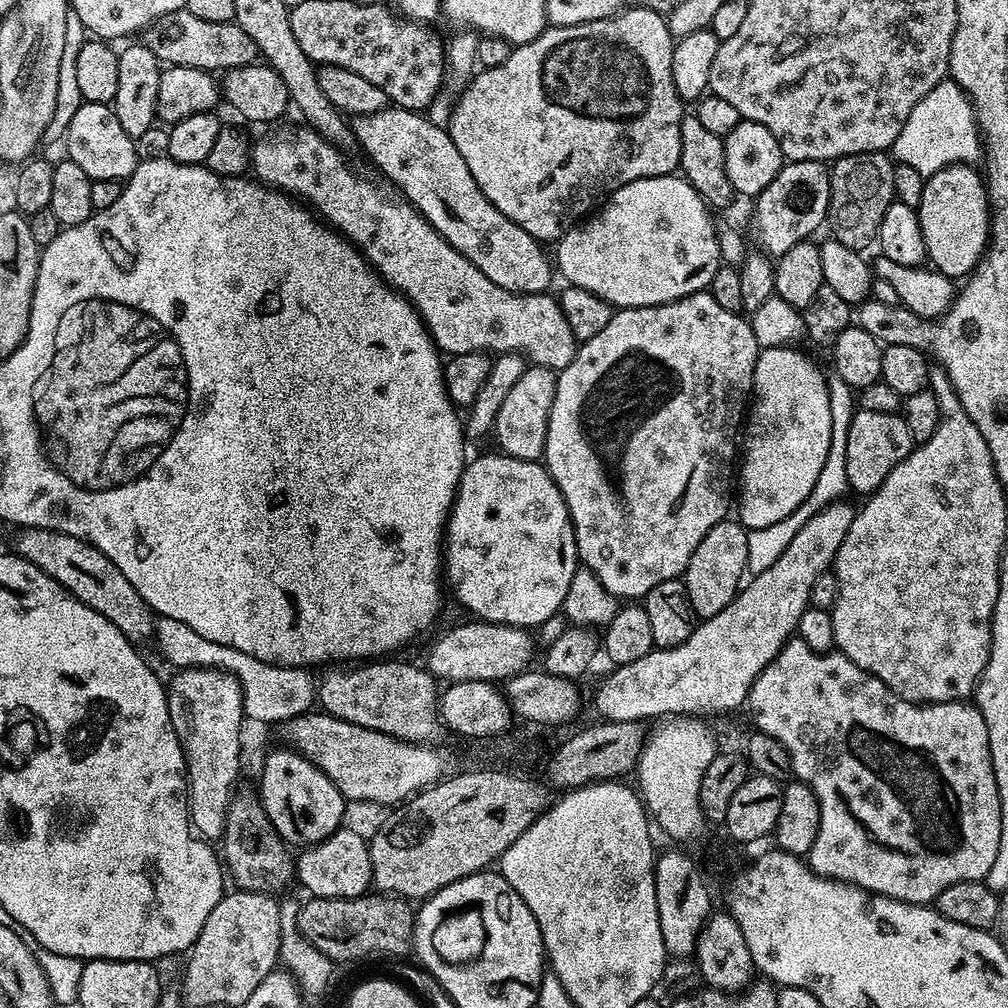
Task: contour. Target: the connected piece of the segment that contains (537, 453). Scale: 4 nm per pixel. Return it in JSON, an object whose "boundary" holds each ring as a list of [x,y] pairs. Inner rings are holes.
{"boundary":[[[525,367],[522,378],[518,378],[510,394],[506,394],[506,402],[502,402],[502,410],[498,410],[494,429],[494,437],[500,443],[499,451],[503,455],[513,456],[515,460],[534,461],[543,457],[550,406],[554,406],[556,377],[557,373],[551,368]]]}

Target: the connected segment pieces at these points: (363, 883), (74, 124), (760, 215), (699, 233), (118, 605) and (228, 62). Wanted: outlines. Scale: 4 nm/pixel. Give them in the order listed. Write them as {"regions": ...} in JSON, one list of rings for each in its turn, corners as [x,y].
{"regions":[[[[342,826],[317,844],[305,847],[296,858],[294,872],[297,881],[309,891],[311,897],[334,897],[352,899],[363,896],[371,887],[372,867],[365,837]]],[[[83,103],[74,118],[70,119],[66,133],[67,142],[67,159],[82,166],[82,170],[86,170],[92,180],[127,181],[138,163],[137,141],[128,136],[126,130],[122,130],[115,112],[106,104]]],[[[789,160],[778,170],[774,182],[755,197],[756,217],[752,228],[756,231],[759,251],[779,258],[790,246],[805,243],[828,218],[830,202],[830,168],[818,160]]],[[[679,175],[644,176],[641,180],[630,182],[626,186],[619,188],[616,192],[613,192],[611,196],[607,197],[603,207],[595,214],[589,215],[579,226],[569,227],[555,245],[555,248],[557,248],[556,260],[554,256],[554,264],[558,269],[559,275],[561,272],[561,274],[568,279],[565,281],[567,281],[571,287],[588,290],[594,293],[598,298],[602,298],[607,304],[615,306],[617,309],[645,308],[646,306],[654,306],[655,304],[669,304],[670,302],[680,300],[684,296],[689,296],[695,292],[705,291],[705,289],[711,285],[714,274],[722,267],[719,238],[717,236],[718,228],[716,224],[712,225],[712,220],[708,215],[710,215],[710,209],[708,205],[704,203],[703,198],[692,189],[692,185],[689,184],[687,180],[681,178]]],[[[20,526],[20,529],[13,534],[12,544],[16,547],[13,548],[15,555],[38,566],[38,570],[54,578],[54,582],[58,582],[74,598],[78,598],[78,602],[90,606],[90,610],[114,622],[114,626],[118,626],[118,630],[122,630],[122,634],[133,644],[140,646],[143,645],[143,640],[153,639],[154,613],[152,609],[137,594],[134,586],[126,582],[126,574],[122,574],[122,570],[118,570],[118,566],[114,566],[114,562],[110,562],[110,558],[106,558],[102,550],[98,550],[82,538],[74,538],[65,532],[56,532],[52,528],[29,528],[27,526]]],[[[181,10],[172,13],[167,22],[157,23],[151,32],[156,40],[160,40],[164,36],[165,44],[162,56],[168,62],[186,64],[205,70],[217,70],[216,68],[227,70],[244,68],[247,64],[257,63],[258,60],[254,39],[250,38],[245,30],[242,30],[242,26],[230,20],[211,24],[202,22],[202,18],[194,18],[194,14],[190,14],[186,10]]]]}

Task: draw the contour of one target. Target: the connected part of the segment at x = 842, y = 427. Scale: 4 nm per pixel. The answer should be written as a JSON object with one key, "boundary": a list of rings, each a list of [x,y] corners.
{"boundary":[[[835,374],[829,375],[827,381],[830,400],[830,454],[826,454],[826,466],[822,466],[822,474],[818,474],[818,482],[814,482],[814,490],[806,498],[806,502],[802,502],[802,506],[798,506],[798,510],[794,510],[794,514],[782,518],[782,522],[778,522],[774,526],[754,528],[749,531],[746,565],[749,573],[755,574],[769,568],[778,558],[778,554],[782,554],[782,550],[786,550],[786,546],[790,546],[790,538],[794,538],[794,534],[798,534],[798,530],[802,530],[802,526],[806,526],[806,522],[810,518],[814,518],[828,504],[837,503],[843,497],[840,495],[849,491],[846,478],[846,438],[854,411],[854,389]]]}

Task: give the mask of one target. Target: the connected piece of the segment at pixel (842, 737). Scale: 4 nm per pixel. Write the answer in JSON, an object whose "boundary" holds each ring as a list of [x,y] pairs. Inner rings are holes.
{"boundary":[[[793,638],[784,645],[779,654],[769,662],[748,691],[746,708],[752,711],[755,731],[765,732],[788,752],[790,772],[801,784],[807,784],[818,798],[820,821],[814,846],[809,850],[806,863],[813,872],[827,880],[838,880],[842,884],[853,884],[878,896],[889,896],[904,904],[931,905],[947,888],[967,880],[983,881],[1000,845],[1000,799],[998,786],[994,782],[994,766],[990,762],[990,742],[986,738],[986,722],[972,702],[950,704],[914,704],[891,692],[877,676],[871,676],[839,650],[813,652],[806,642]]]}

